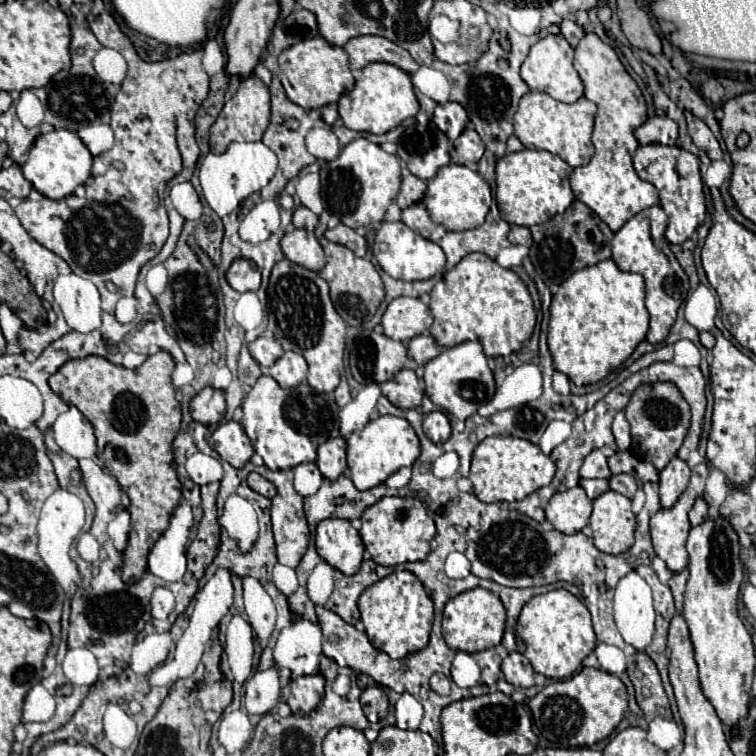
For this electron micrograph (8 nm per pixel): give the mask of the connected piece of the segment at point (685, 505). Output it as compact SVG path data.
M706 462L694 466L694 468L692 468L690 484L688 484L688 488L682 492L682 496L678 498L678 502L676 502L674 506L670 506L670 508L660 508L660 510L650 518L650 536L652 536L654 550L656 550L656 554L658 554L662 560L666 560L670 572L680 572L682 568L688 566L688 552L686 552L686 538L688 538L688 532L690 532L688 512L690 512L692 506L694 506L694 498L700 498L700 496L702 496L706 478L708 478L708 466L706 466Z

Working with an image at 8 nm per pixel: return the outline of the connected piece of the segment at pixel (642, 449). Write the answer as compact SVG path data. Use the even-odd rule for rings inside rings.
M668 382L638 386L624 412L630 422L630 434L632 434L630 452L638 460L652 462L658 470L662 470L678 454L678 448L682 446L682 440L690 424L690 408L682 398L680 390Z

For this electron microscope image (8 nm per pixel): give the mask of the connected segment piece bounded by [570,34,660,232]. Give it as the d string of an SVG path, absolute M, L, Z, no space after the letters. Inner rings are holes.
M586 34L580 44L576 46L574 68L584 82L584 96L598 106L594 118L594 156L586 166L574 168L570 176L572 192L576 200L584 202L590 210L594 210L600 220L604 220L612 232L620 230L624 222L628 222L634 214L656 206L658 190L638 178L636 170L632 168L632 154L638 148L638 140L634 136L634 128L638 128L646 120L646 102L632 80L632 76L624 70L616 52L604 44L596 34Z

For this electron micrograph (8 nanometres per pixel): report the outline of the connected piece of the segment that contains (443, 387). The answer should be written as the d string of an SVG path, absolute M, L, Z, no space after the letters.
M464 342L454 348L446 348L440 356L432 358L424 366L424 384L426 396L442 410L454 414L458 420L466 420L468 416L476 414L476 410L488 400L492 400L496 392L494 376L486 364L486 356L482 352L480 342Z

